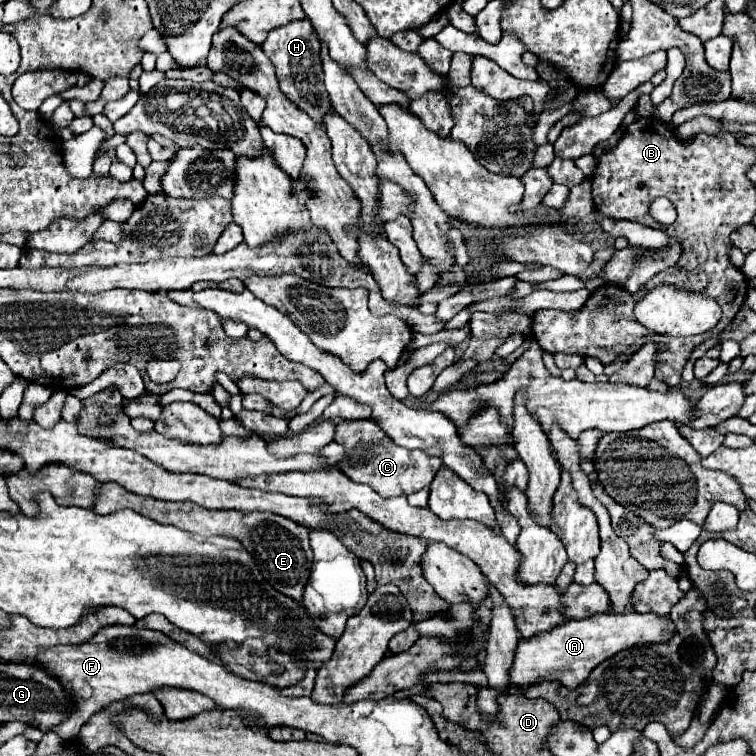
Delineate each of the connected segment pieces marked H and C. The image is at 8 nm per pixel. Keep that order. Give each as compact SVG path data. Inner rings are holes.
M300 19L300 21L290 21L288 25L276 27L274 31L268 31L266 41L262 43L262 51L272 61L284 95L288 95L288 99L298 103L300 109L308 111L308 115L312 119L318 119L318 123L322 125L324 113L330 111L330 99L324 87L320 41L312 23L308 19Z
M342 421L336 427L336 443L344 445L346 455L340 463L344 463L344 473L354 479L356 483L366 483L380 495L386 497L414 493L422 487L430 485L436 471L442 467L440 459L424 455L420 451L408 451L392 441L376 443L376 427L368 421Z

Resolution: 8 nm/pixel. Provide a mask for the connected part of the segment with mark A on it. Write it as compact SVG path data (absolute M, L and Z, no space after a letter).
M596 613L580 621L570 619L556 631L548 631L536 639L520 641L516 659L512 663L510 685L520 691L522 687L528 687L540 679L558 679L566 687L576 689L604 659L636 645L666 643L672 639L672 635L676 635L676 625L670 621L670 617L658 617L654 613Z

